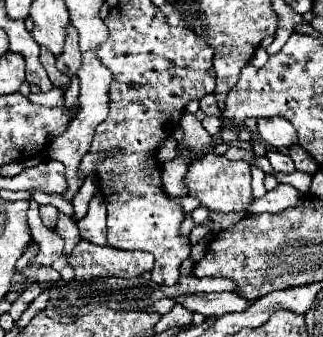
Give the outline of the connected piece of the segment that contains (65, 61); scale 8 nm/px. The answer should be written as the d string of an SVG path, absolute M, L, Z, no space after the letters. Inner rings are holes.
M68 26L64 52L56 58L56 68L58 68L62 74L66 74L66 76L74 76L80 66L82 66L82 62L80 62L80 50L78 50L76 28L74 28L74 26Z

